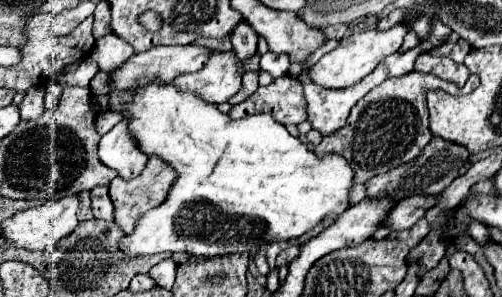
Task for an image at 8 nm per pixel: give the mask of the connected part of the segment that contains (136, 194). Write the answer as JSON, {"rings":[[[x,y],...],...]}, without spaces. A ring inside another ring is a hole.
{"rings":[[[148,160],[146,168],[142,170],[140,176],[136,176],[134,180],[118,180],[118,176],[110,182],[110,198],[114,200],[114,222],[126,232],[130,234],[134,230],[134,224],[138,220],[138,216],[142,216],[144,212],[148,212],[150,208],[156,208],[158,204],[162,204],[162,200],[166,200],[166,192],[170,190],[170,184],[174,182],[174,170],[166,168],[166,164],[162,164],[162,160]]]}

